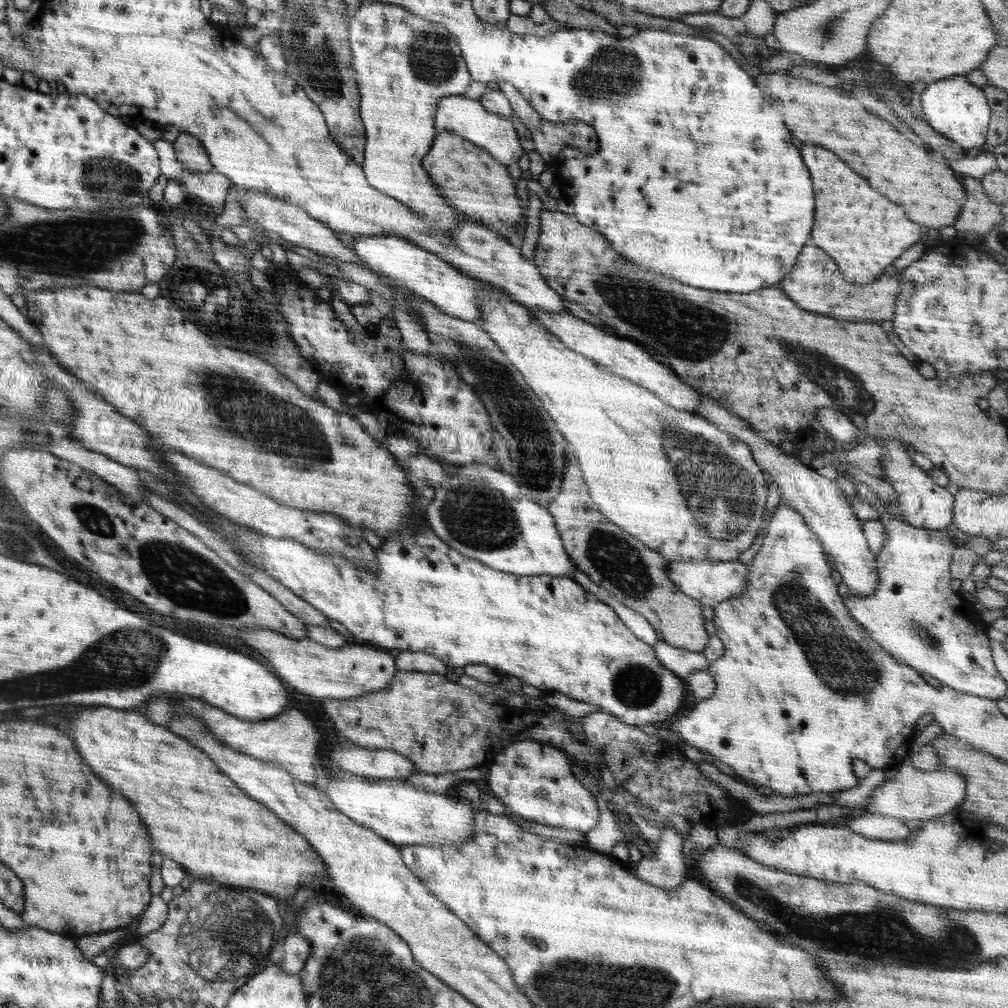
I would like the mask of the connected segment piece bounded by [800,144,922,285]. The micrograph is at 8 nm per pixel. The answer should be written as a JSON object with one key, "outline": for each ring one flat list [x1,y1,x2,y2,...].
{"outline":[[804,144,800,154,814,182,816,214,810,234,812,244,834,258,844,280,858,285,874,282,886,266,893,264,906,248,920,240,920,226,904,216,902,206,876,194,864,178,854,174,830,150]]}

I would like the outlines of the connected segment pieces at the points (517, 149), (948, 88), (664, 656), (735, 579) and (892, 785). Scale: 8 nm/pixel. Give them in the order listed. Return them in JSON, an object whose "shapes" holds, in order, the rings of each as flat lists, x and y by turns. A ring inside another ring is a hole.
{"shapes":[[[452,95,440,98,437,108,436,118,434,118,436,134,456,133,475,146,488,151,499,163,506,166,518,162,524,153,511,120,486,111,480,101,464,97,464,95]],[[965,75,945,78,923,87,921,102,924,119,936,133,956,142,965,150,984,147,991,109,981,87,972,84]],[[658,641,653,649,659,664,664,665,683,680,692,676,696,671,709,668,710,663,706,662,706,658,700,652,688,652,682,647,675,647,662,641]],[[672,558,667,564,667,573,671,581,683,594,691,596,702,606,716,607,724,603,746,589,749,575,749,566,739,560,733,561,708,561,686,562]],[[910,757,899,767,894,779,888,779,876,789,868,806,861,812,888,815,902,820,930,820,948,814,965,800,967,784,962,773,957,770,942,769,922,771,912,766]]]}

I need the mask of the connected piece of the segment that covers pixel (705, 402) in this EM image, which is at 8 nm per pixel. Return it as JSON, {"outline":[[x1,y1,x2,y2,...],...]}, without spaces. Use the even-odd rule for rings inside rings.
{"outline":[[708,395,699,398,696,414,749,445,756,464,763,472,768,472,769,482,775,482,780,493,779,498,804,517,804,524,818,537,825,554,832,557,833,566,840,572,841,580,848,586,850,592,862,596,876,594,874,593,878,582,876,555,872,554,864,536,863,521,854,514,851,503,840,490,837,481,816,473,816,470,805,461,786,455,768,439,755,433,755,430,735,412,724,408]]}

